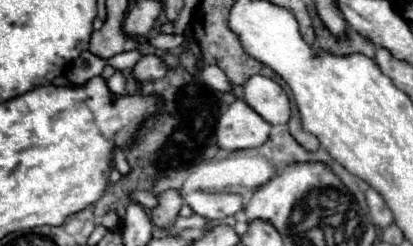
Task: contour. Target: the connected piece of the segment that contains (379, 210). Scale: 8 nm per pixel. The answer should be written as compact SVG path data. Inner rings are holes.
M368 188L368 190L366 190L366 202L368 202L370 216L372 216L372 220L374 220L376 226L384 228L384 226L392 224L392 220L394 220L392 210L388 208L388 204L384 202L384 198L382 198L374 188Z

